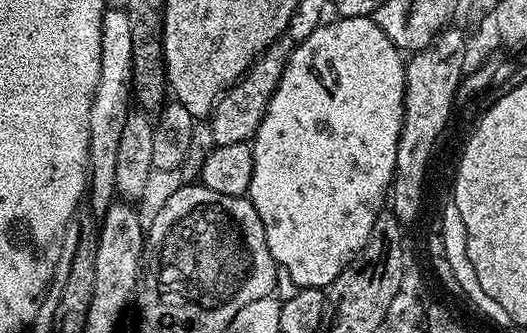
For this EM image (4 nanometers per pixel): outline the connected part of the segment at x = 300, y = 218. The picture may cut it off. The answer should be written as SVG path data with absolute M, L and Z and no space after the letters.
M337 17L336 22L325 21L306 40L302 40L293 49L290 60L282 72L282 80L274 92L268 105L262 124L256 129L256 137L251 143L254 152L254 176L250 180L250 188L246 195L258 216L262 220L262 228L266 232L266 244L270 248L270 256L275 260L281 271L288 273L293 287L303 288L315 286L327 288L332 281L345 270L353 258L372 238L372 229L376 227L378 212L385 209L386 199L390 194L392 179L396 176L396 153L400 147L400 135L404 128L404 71L406 58L402 51L393 44L378 28L371 17L346 19Z

